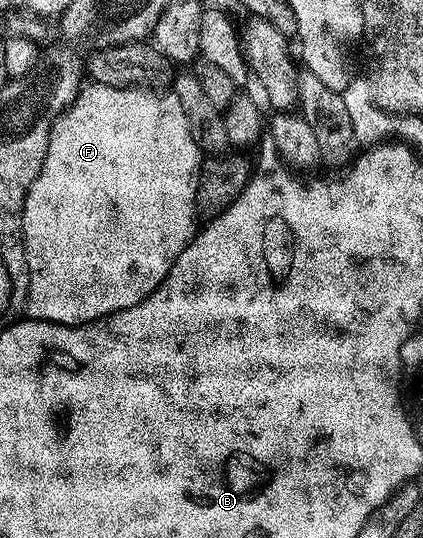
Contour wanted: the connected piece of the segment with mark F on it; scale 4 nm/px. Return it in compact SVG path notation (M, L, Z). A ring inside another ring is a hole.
M90 85L82 90L79 98L51 126L49 149L41 165L41 173L33 181L23 202L23 248L27 258L27 311L32 319L60 323L66 327L80 327L83 323L94 323L121 309L137 305L169 273L173 261L191 242L196 230L197 208L195 190L199 184L201 152L189 133L189 121L185 121L185 109L181 109L179 96L174 93L160 93L155 89L138 87L104 87Z

